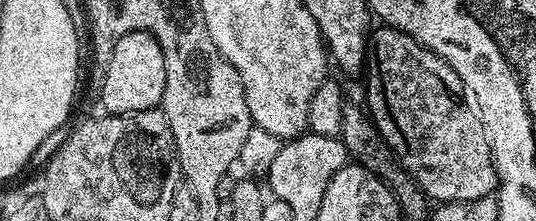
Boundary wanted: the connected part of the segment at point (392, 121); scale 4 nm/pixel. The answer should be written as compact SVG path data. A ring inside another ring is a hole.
M378 25L370 32L370 38L366 44L366 61L364 64L364 76L366 75L366 99L370 102L368 114L374 121L380 134L386 138L386 143L398 156L399 163L406 168L406 172L418 183L419 189L431 200L438 203L459 203L460 201L476 201L493 196L500 187L500 176L494 168L494 154L490 152L490 139L486 135L486 127L482 124L482 118L472 106L471 100L466 94L466 86L456 77L454 70L444 60L428 50L422 44L416 42L411 35L405 35L395 27Z

